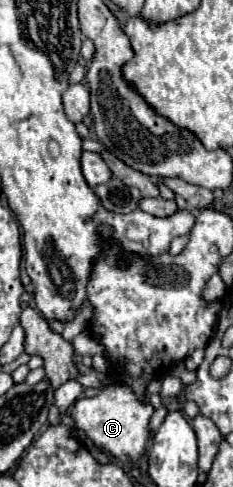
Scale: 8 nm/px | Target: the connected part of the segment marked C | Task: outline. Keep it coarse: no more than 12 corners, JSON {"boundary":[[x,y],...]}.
{"boundary":[[129,385],[79,399],[77,427],[115,459],[137,463],[153,407]]}

